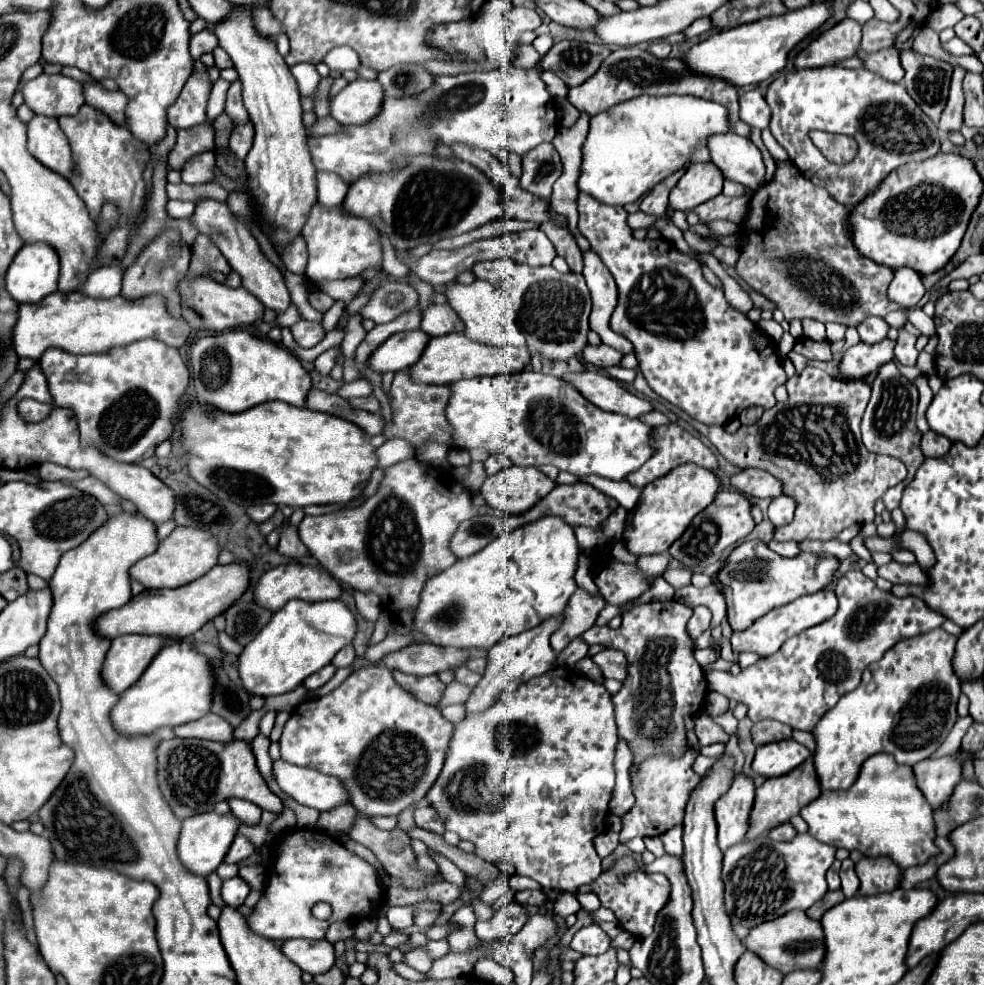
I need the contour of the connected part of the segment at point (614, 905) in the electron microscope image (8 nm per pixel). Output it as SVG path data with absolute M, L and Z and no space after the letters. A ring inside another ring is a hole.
M624 858L616 862L616 866L610 872L604 872L604 876L600 876L588 886L582 886L578 892L594 892L600 898L602 906L610 908L616 914L620 926L626 932L630 932L634 938L646 938L654 930L656 914L664 908L664 902L668 902L668 890L670 882L668 878L664 878L664 874L640 872L632 858ZM618 874L626 874L624 882L618 880Z

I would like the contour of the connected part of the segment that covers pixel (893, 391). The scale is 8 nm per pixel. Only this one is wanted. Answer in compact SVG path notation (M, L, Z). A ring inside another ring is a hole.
M888 362L888 364L880 366L876 380L872 382L872 398L870 398L868 408L864 412L864 418L862 418L862 440L870 452L896 456L908 468L906 480L900 482L898 486L890 488L882 498L882 502L886 504L888 510L894 510L900 506L900 498L902 498L904 488L912 482L916 470L924 462L924 454L920 452L920 436L922 434L916 428L916 404L918 404L918 390L914 388L914 384L910 380L906 380L898 372L896 364Z

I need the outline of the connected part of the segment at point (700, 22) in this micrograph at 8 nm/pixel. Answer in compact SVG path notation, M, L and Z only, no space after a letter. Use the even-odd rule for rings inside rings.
M698 18L696 22L692 22L692 26L688 26L682 34L684 34L684 38L688 40L688 38L694 38L694 36L700 36L700 34L704 34L704 32L708 32L708 30L712 30L712 24L710 24L710 20L704 20L704 18Z

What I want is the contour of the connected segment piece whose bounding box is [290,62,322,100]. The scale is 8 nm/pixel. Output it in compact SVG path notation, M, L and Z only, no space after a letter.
M302 62L302 64L306 64L304 68L290 68L290 72L292 72L292 76L296 78L296 82L298 82L298 86L300 86L300 94L302 96L306 96L306 94L312 94L312 100L314 100L314 96L316 96L316 90L318 90L318 84L320 84L320 74L316 72L316 68L314 68L314 64L310 64L310 62Z

